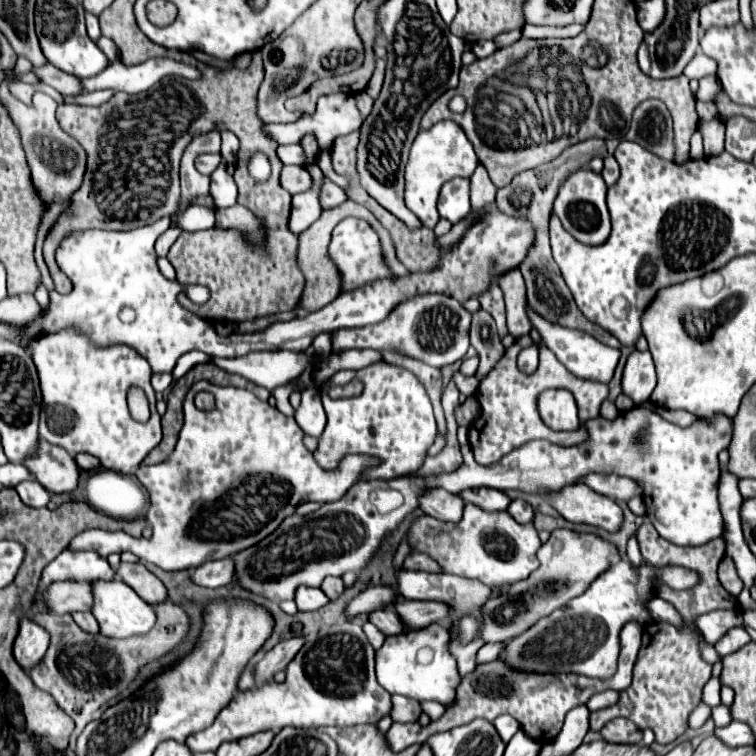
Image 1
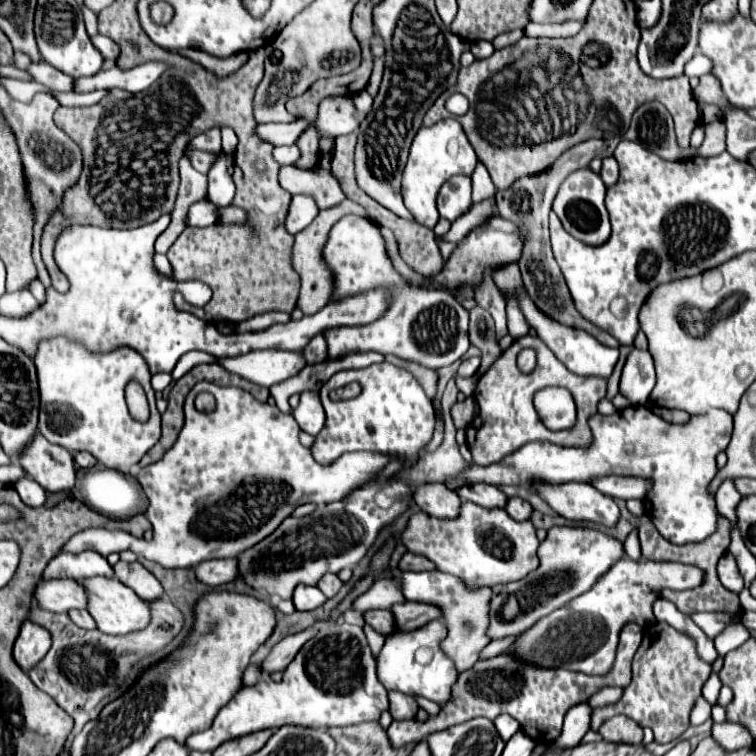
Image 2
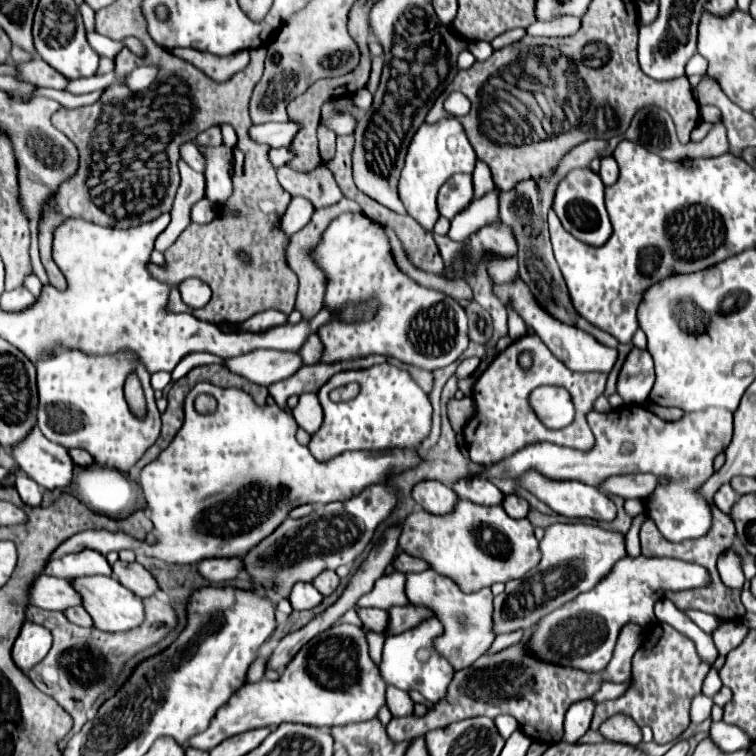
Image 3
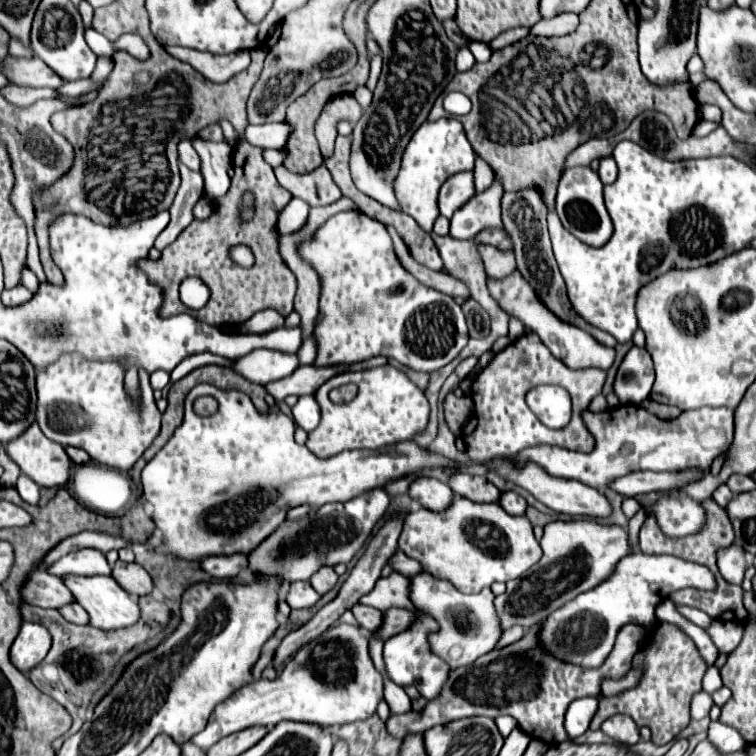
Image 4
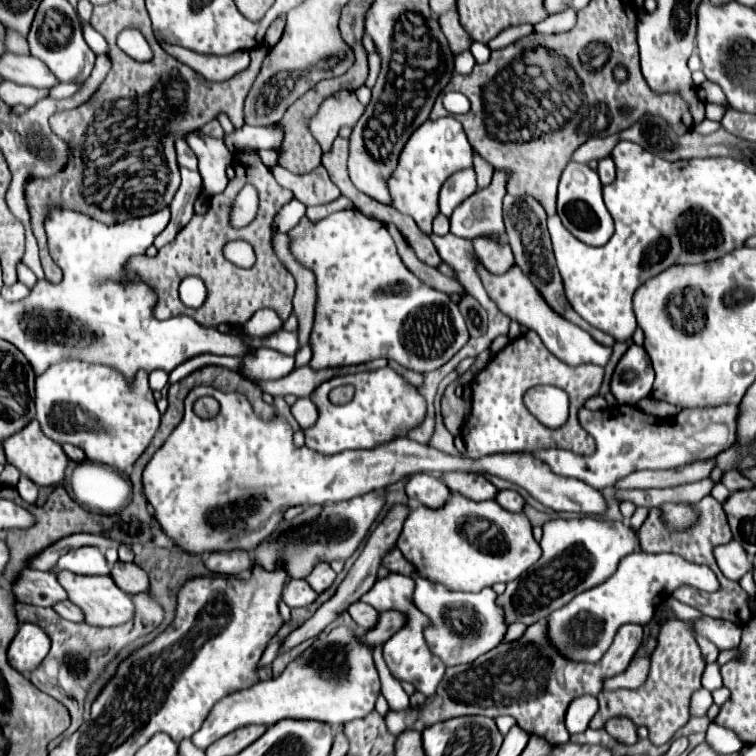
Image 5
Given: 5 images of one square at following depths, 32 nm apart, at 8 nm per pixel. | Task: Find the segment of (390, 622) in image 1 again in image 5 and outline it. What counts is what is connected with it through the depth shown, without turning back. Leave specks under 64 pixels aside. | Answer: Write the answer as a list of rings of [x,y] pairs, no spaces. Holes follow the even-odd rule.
[[[356,600],[346,612],[352,616],[352,620],[354,620],[362,630],[370,630],[370,628],[376,624],[376,618],[378,618],[378,612],[376,612],[372,606],[364,604],[362,600]]]

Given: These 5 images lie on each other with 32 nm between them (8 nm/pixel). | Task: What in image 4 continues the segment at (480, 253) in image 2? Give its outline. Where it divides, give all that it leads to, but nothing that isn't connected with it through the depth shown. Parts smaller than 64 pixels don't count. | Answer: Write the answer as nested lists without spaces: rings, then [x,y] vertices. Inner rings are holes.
[[[484,230],[484,232],[480,232],[480,234],[474,238],[474,242],[492,244],[492,246],[496,246],[496,248],[500,248],[500,250],[512,248],[512,242],[510,242],[510,238],[506,236],[504,230]]]

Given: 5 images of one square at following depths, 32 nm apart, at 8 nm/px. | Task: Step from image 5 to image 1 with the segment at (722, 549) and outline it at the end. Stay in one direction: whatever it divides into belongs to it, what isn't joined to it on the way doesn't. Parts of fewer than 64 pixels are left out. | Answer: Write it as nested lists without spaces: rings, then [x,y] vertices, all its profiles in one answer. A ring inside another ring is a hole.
[[[724,556],[724,558],[720,560],[718,578],[722,586],[724,586],[730,594],[734,594],[734,596],[738,596],[738,594],[742,592],[742,588],[744,588],[744,584],[740,582],[740,576],[736,574],[736,566],[734,566],[732,558],[728,556]]]

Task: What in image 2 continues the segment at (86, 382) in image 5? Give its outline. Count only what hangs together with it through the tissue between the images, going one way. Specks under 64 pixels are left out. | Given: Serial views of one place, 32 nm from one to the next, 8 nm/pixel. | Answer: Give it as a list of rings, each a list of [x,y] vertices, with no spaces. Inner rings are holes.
[[[54,338],[44,344],[40,344],[38,354],[34,358],[36,370],[38,370],[38,388],[40,388],[40,422],[38,430],[44,434],[46,440],[64,446],[68,452],[74,450],[86,450],[90,452],[100,466],[114,468],[122,474],[128,474],[132,466],[140,462],[140,458],[160,440],[160,412],[156,410],[154,390],[150,386],[150,370],[146,362],[132,350],[120,348],[116,352],[88,352],[80,342],[72,342],[66,338]],[[128,380],[138,380],[142,388],[146,390],[146,398],[150,404],[150,418],[146,422],[138,422],[130,416],[126,400],[124,400],[124,388]]]

